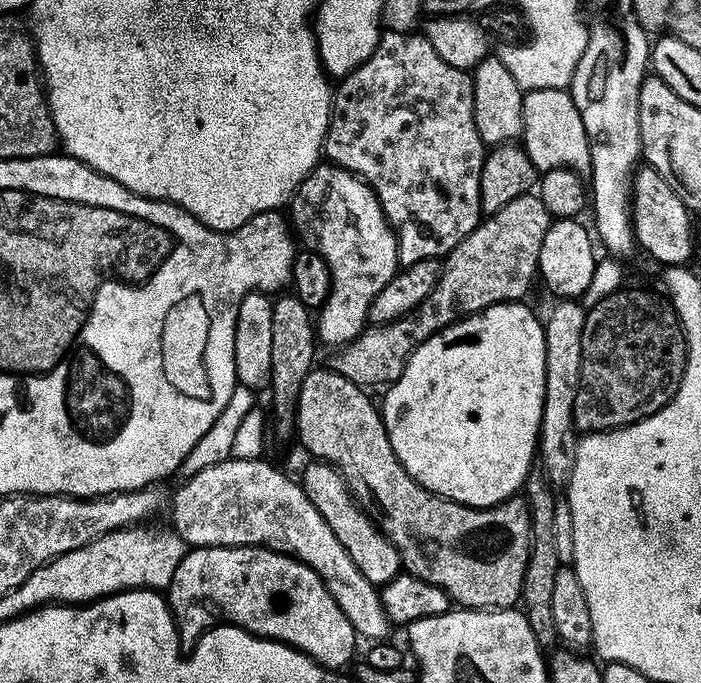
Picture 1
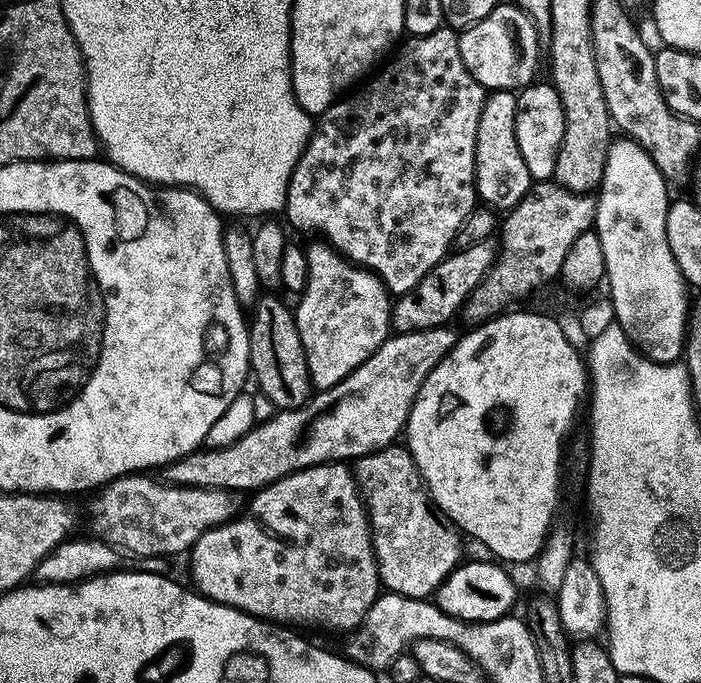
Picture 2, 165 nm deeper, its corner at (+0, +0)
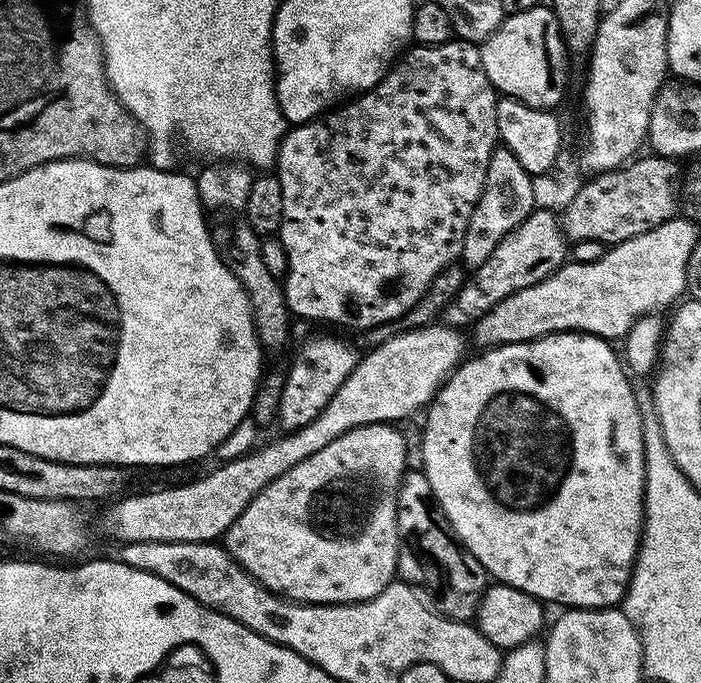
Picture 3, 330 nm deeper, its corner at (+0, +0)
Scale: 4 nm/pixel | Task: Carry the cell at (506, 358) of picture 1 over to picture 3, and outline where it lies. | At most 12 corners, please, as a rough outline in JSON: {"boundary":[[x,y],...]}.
{"boundary":[[603,336],[465,359],[426,408],[493,581],[623,601],[644,421]]}

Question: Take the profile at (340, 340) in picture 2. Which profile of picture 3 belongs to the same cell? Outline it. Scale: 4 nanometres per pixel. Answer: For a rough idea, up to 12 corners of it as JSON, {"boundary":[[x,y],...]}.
{"boundary":[[316,336],[282,380],[278,424],[314,422],[358,353]]}

